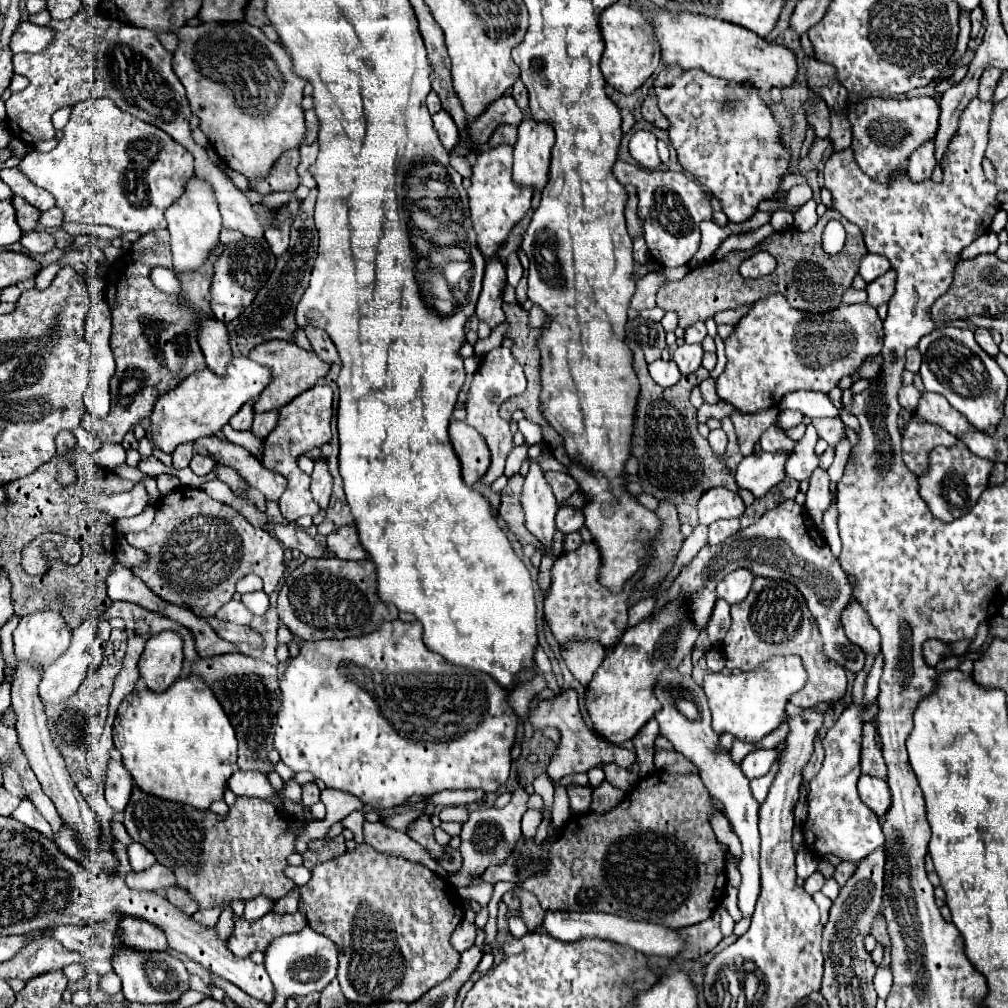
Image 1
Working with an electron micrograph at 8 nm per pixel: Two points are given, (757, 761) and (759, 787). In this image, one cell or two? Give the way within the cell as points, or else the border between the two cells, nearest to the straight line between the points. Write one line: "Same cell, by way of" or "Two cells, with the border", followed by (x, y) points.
Two cells, with the border (751, 781), (753, 779), (760, 778), (768, 774), (773, 765), (773, 761), (777, 757), (778, 752)

